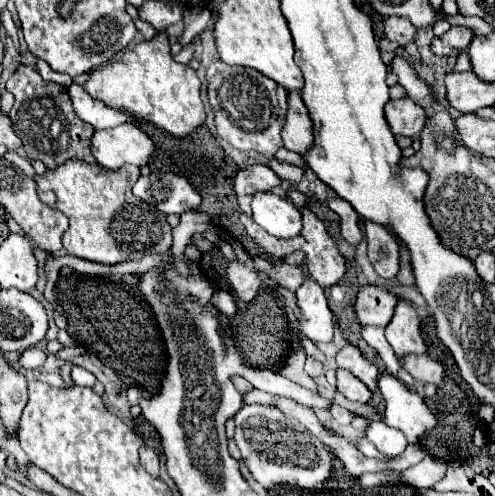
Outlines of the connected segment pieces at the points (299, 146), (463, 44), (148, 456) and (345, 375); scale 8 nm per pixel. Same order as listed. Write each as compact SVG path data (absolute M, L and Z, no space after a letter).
M290 91L288 95L288 117L282 129L282 141L286 149L296 153L304 153L314 141L312 121L298 91Z
M450 27L442 37L434 37L430 51L438 57L456 57L460 51L468 49L472 41L472 31L468 27Z
M142 447L142 449L140 449L140 463L142 463L142 467L144 467L152 477L158 477L160 463L158 463L158 455L156 455L154 449Z
M338 369L336 371L336 389L350 401L358 401L358 403L368 403L370 399L370 389L358 381L352 373L344 371L344 369Z

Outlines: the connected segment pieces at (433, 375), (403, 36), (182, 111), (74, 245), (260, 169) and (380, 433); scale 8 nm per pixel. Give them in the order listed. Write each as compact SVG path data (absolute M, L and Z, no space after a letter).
M408 355L402 361L402 367L416 379L422 383L434 383L440 385L444 379L444 367L430 359L428 355Z
M386 17L384 19L384 33L390 41L396 41L402 47L406 47L416 35L416 27L404 17Z
M166 31L156 33L150 41L138 43L124 55L122 61L94 69L84 87L104 105L136 113L176 137L190 135L206 119L200 99L200 79L196 77L194 69L172 59Z
M80 159L48 169L44 175L34 175L40 201L62 211L70 219L70 227L62 237L64 249L70 255L114 265L136 261L150 253L162 253L172 247L172 227L168 225L166 215L132 193L132 185L140 175L140 169L135 165L125 164L116 171L108 171Z
M252 165L238 171L234 179L236 195L252 195L256 191L270 191L280 183L280 177L268 165Z
M374 421L368 423L366 439L368 439L370 443L374 443L374 447L376 447L380 453L388 455L388 457L400 455L400 453L406 449L406 445L408 445L404 433L400 433L398 429L392 429L392 427L384 425L384 423L374 423Z

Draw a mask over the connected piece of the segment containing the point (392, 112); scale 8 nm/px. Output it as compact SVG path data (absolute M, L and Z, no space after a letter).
M404 97L386 103L386 119L394 135L408 135L412 139L418 139L420 131L426 125L426 111L410 97Z

